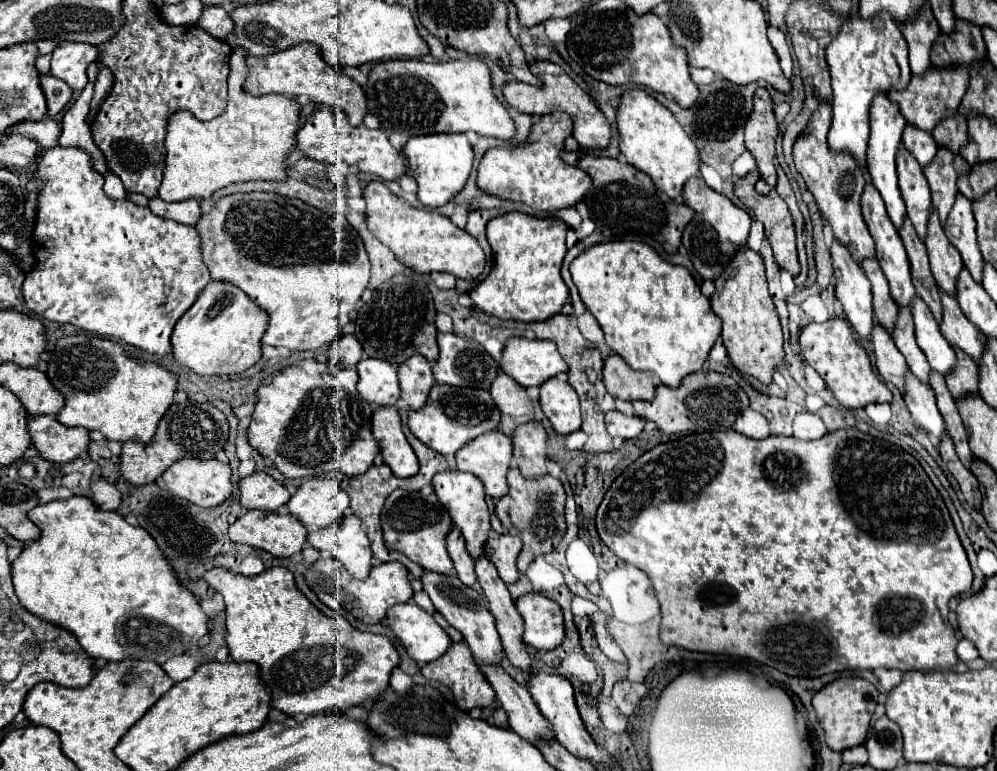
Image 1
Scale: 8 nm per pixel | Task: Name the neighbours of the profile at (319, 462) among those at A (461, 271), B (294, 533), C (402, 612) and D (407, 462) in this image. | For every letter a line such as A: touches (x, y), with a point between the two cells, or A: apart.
A: apart
B: apart
C: apart
D: touches (372, 431)

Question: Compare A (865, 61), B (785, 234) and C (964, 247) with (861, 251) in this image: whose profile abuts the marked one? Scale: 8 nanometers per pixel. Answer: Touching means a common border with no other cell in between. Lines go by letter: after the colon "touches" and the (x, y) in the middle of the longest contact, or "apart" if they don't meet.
A: touches (842, 152)
B: apart
C: apart

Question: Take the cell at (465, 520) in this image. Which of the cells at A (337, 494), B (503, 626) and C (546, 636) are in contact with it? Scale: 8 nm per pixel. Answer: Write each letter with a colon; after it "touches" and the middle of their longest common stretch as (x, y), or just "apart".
A: apart
B: touches (479, 551)
C: apart

